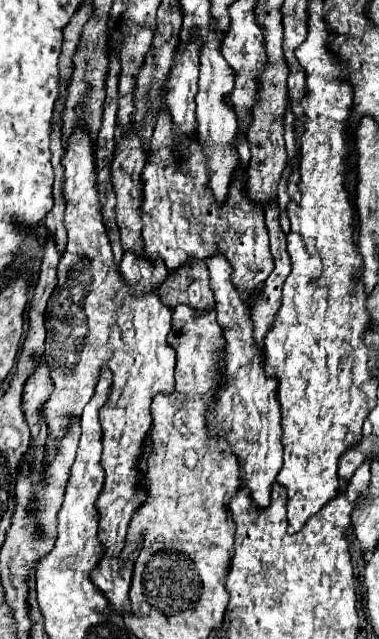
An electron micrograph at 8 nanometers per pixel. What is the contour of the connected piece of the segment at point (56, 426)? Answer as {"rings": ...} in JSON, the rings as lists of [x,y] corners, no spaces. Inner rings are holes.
{"rings":[[[77,104],[75,108],[79,126],[73,128],[73,134],[67,138],[67,148],[63,154],[63,166],[65,166],[65,228],[67,228],[67,246],[59,260],[57,270],[57,286],[47,302],[45,312],[45,328],[47,328],[47,342],[45,342],[45,356],[47,364],[53,376],[53,396],[47,400],[43,412],[47,416],[49,426],[49,440],[47,450],[55,452],[57,438],[61,438],[61,432],[65,432],[65,424],[69,422],[69,416],[81,418],[81,408],[89,402],[93,396],[93,388],[97,382],[97,376],[101,372],[101,366],[109,366],[113,372],[113,386],[111,396],[107,404],[101,410],[101,426],[103,426],[103,470],[105,470],[105,488],[99,496],[99,512],[101,512],[101,524],[99,524],[99,536],[105,546],[105,556],[101,558],[101,566],[93,572],[93,582],[105,592],[109,602],[115,606],[119,614],[129,610],[129,589],[131,586],[133,564],[139,555],[139,550],[134,551],[125,568],[119,568],[119,554],[125,546],[125,536],[129,528],[131,514],[145,502],[145,492],[137,490],[139,472],[137,472],[137,458],[143,448],[145,434],[151,426],[151,400],[157,392],[171,392],[175,384],[175,356],[173,348],[167,342],[167,334],[171,330],[171,308],[161,300],[159,290],[143,292],[139,296],[131,294],[129,282],[125,282],[125,276],[113,262],[113,250],[107,236],[107,228],[103,224],[101,216],[101,202],[97,194],[97,168],[95,168],[95,146],[89,136],[89,130],[85,128],[85,110],[83,104]]]}

